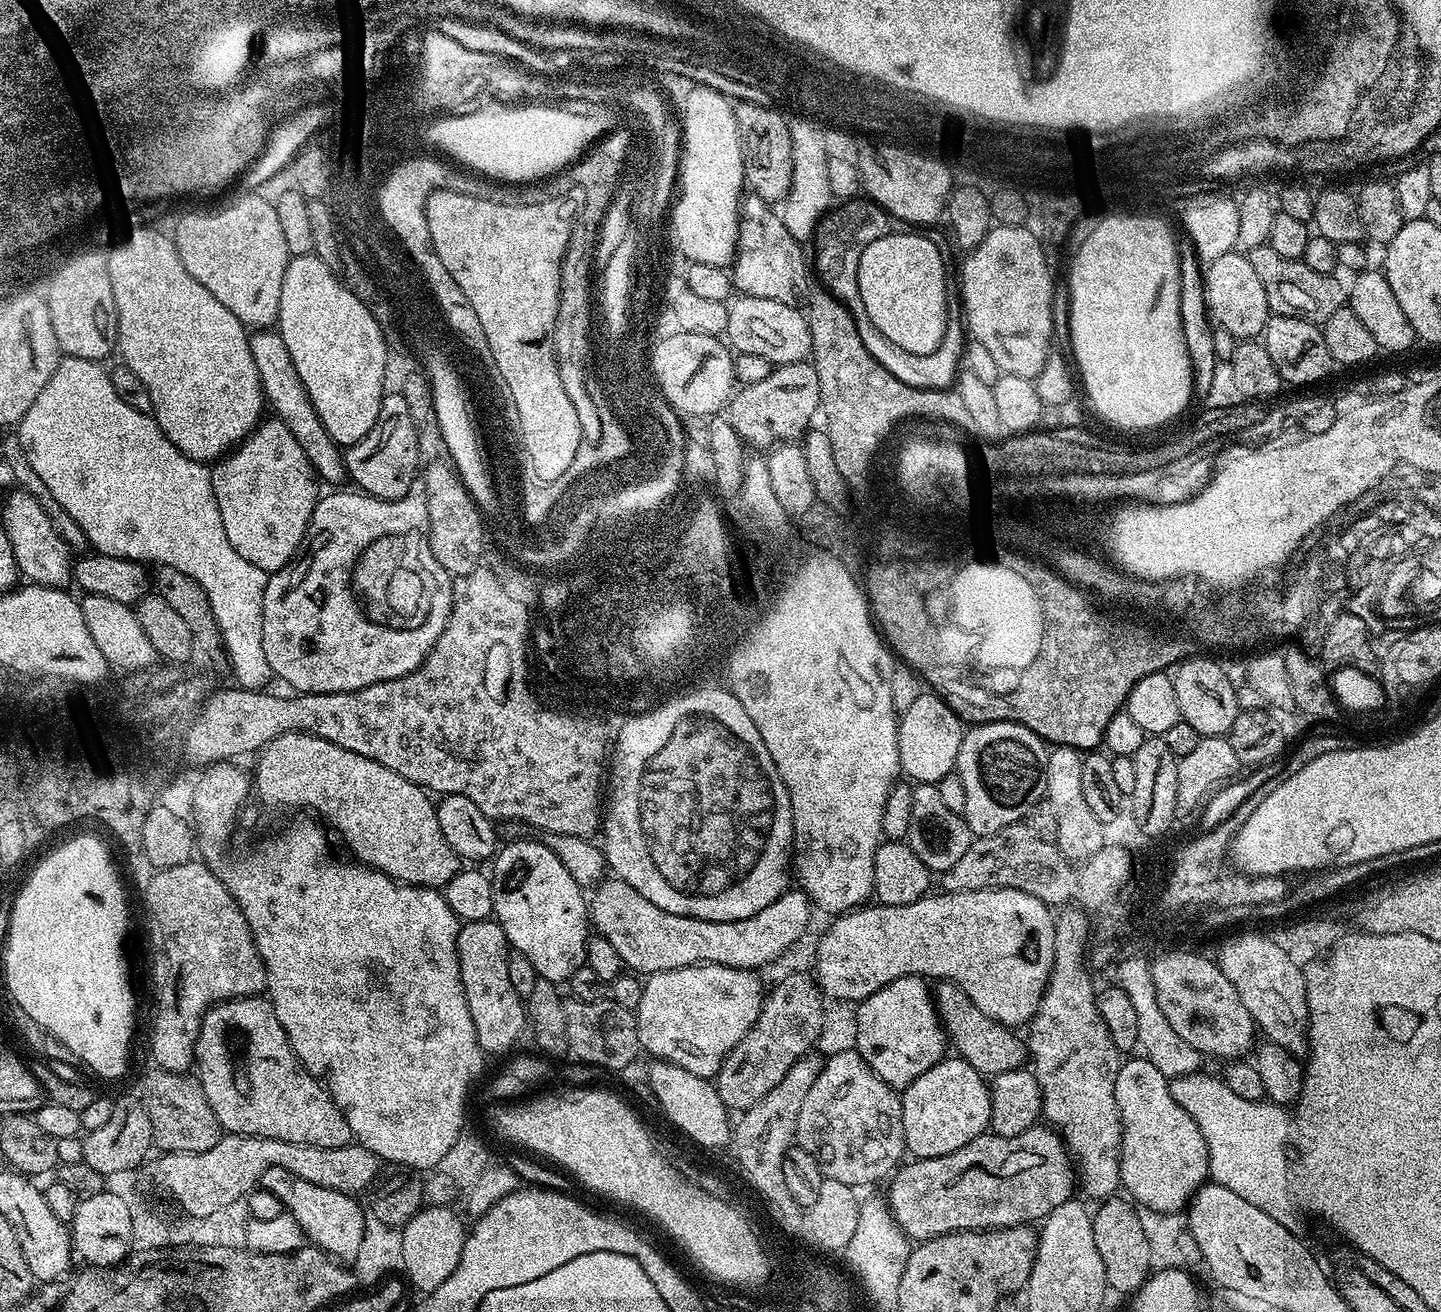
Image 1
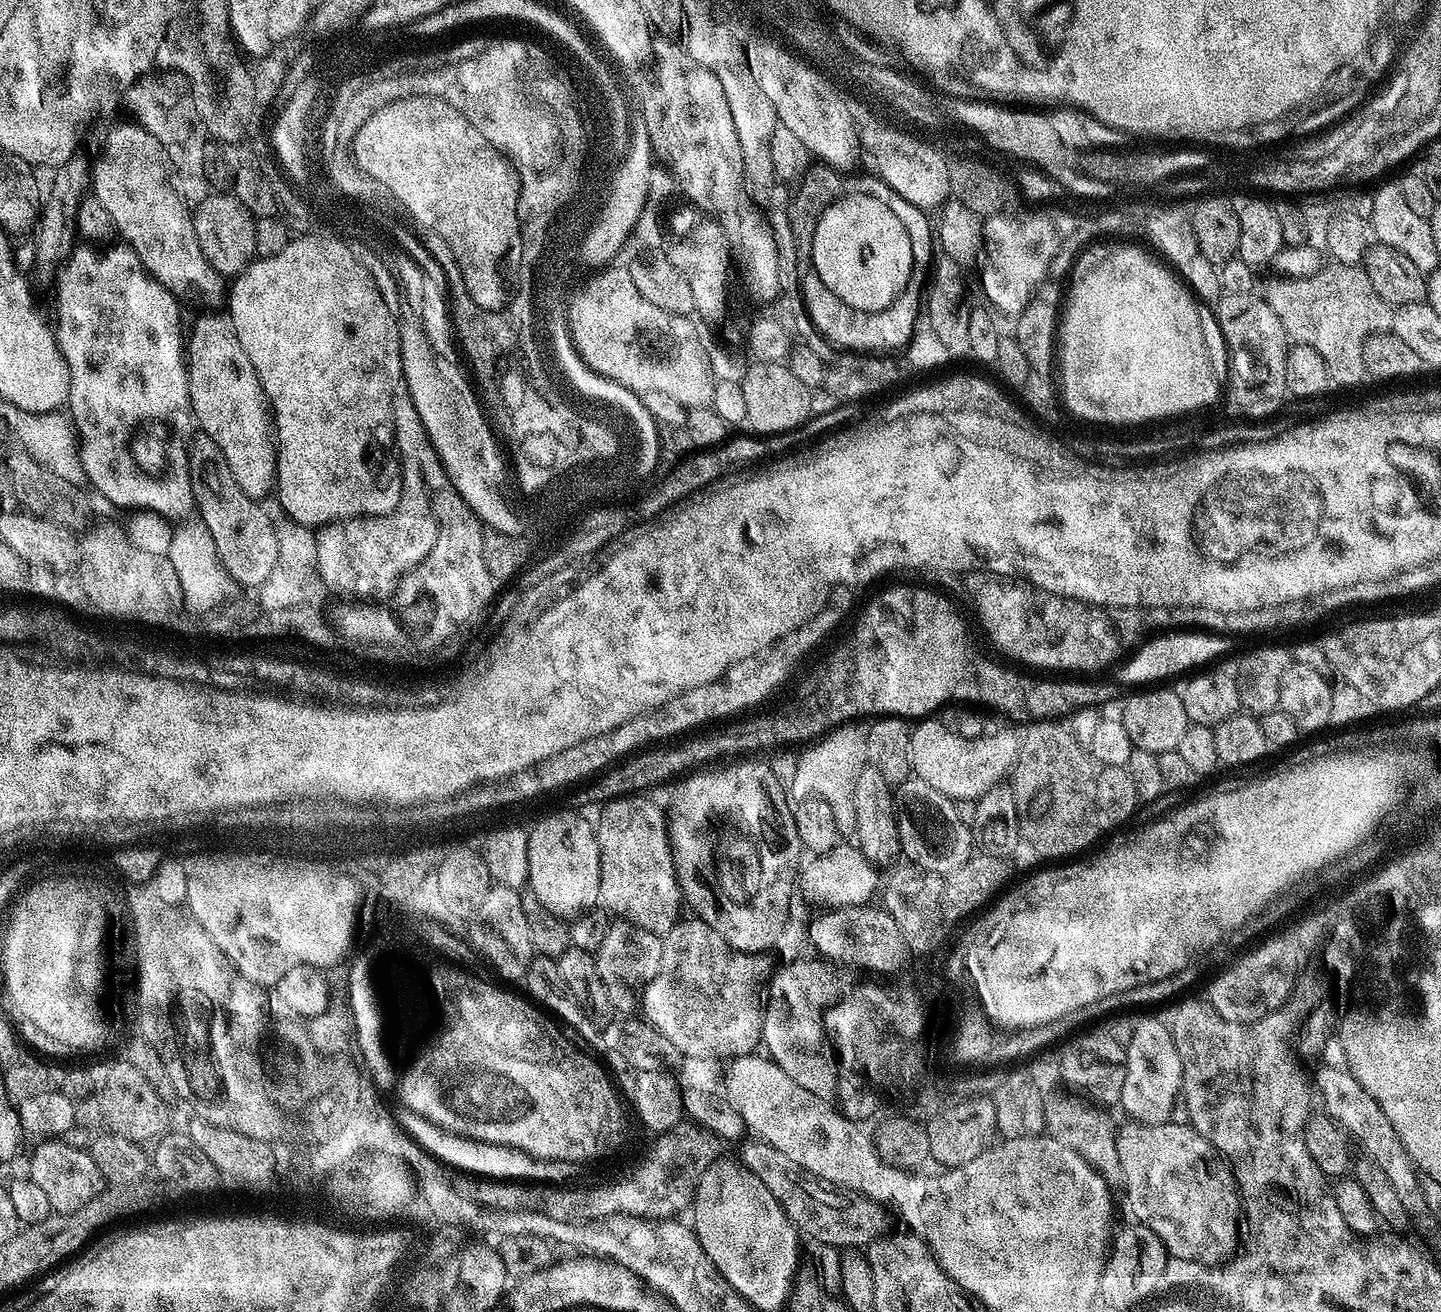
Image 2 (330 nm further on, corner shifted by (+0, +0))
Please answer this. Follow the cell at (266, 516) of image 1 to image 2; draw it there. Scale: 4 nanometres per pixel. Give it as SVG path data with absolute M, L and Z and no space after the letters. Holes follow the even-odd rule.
M200 314L192 324L192 333L186 336L186 363L188 366L188 393L192 403L192 415L199 431L205 432L222 450L226 466L234 476L234 482L249 499L260 502L263 496L273 491L276 482L276 442L274 439L274 421L270 415L268 395L262 382L242 350L232 330L232 322L224 314Z

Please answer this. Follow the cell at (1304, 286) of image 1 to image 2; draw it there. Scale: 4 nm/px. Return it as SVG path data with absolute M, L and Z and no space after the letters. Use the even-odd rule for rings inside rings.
M1332 262L1321 268L1318 274L1310 274L1310 278L1280 276L1275 279L1262 288L1262 295L1270 310L1278 314L1278 322L1282 322L1282 330L1286 330L1289 341L1318 350L1318 354L1322 354L1322 362L1326 362L1326 370L1336 380L1352 381L1365 374L1362 362L1364 339L1376 332L1387 332L1391 329L1394 308L1378 296L1363 267Z

